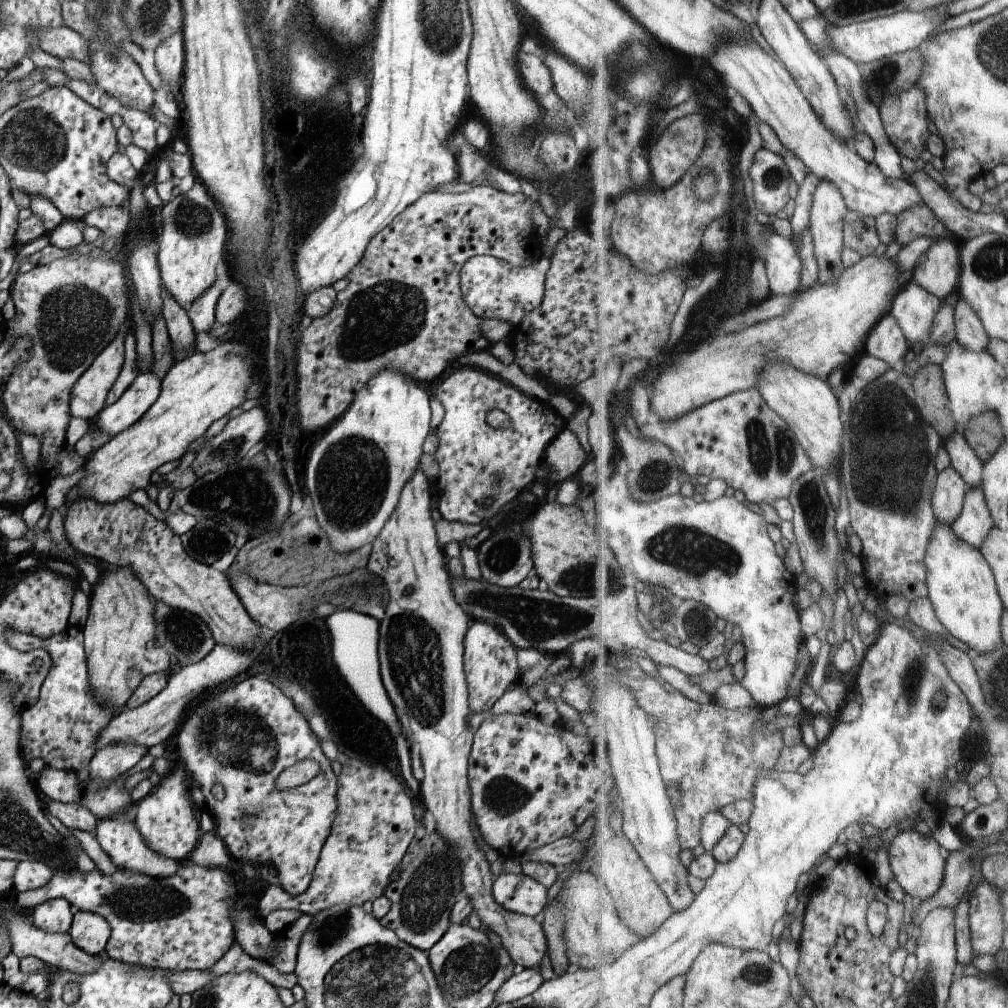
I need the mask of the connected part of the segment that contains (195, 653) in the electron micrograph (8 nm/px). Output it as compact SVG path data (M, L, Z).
M150 595L155 618L155 639L168 651L174 667L183 667L202 660L214 648L215 640L209 626L197 615L168 606L162 599Z

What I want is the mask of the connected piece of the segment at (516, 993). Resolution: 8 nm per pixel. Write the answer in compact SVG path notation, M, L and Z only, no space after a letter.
M540 967L525 968L515 973L508 980L500 983L501 987L495 992L497 1006L500 1003L511 1003L532 994L544 982Z

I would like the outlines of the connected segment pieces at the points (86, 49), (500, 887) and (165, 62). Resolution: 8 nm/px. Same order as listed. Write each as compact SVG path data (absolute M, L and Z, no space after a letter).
M68 26L39 31L39 47L60 60L74 59L87 65L91 62L91 48L83 36Z
M502 873L493 882L493 897L513 913L536 917L546 904L548 889L524 873Z
M181 28L168 35L155 48L155 69L161 77L158 101L170 117L182 118L179 88L184 78L185 50Z

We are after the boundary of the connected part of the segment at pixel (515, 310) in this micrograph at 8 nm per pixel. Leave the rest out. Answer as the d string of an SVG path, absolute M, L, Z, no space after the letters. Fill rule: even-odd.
M474 255L461 268L461 293L467 305L475 315L488 318L500 318L518 326L526 313L540 306L544 298L545 278L550 259L541 256L527 267L515 267L492 255Z

